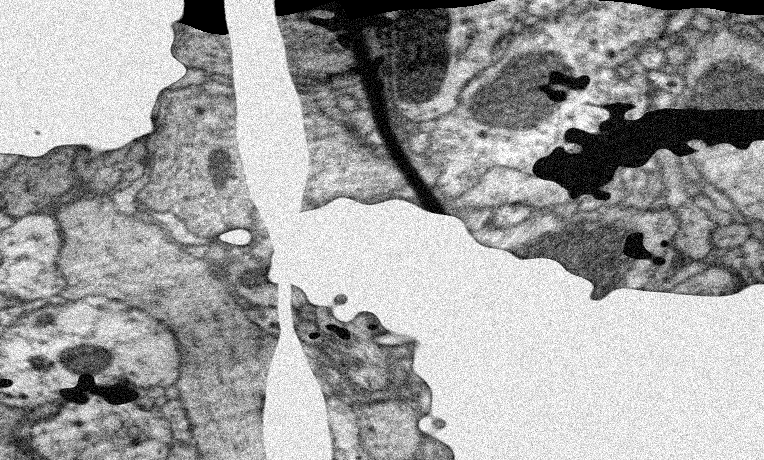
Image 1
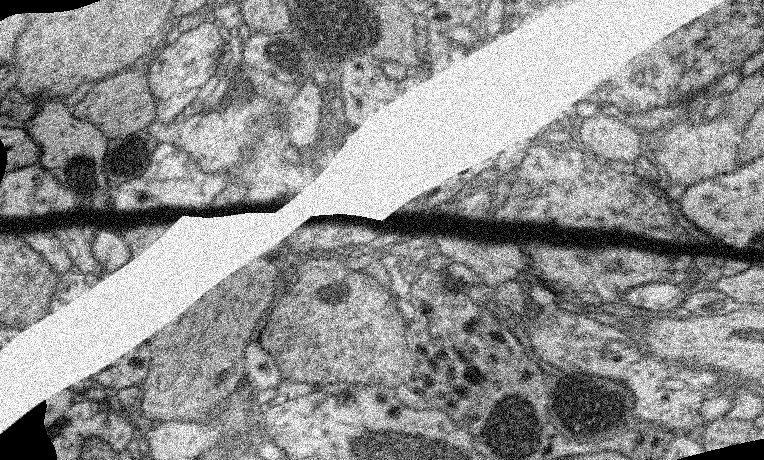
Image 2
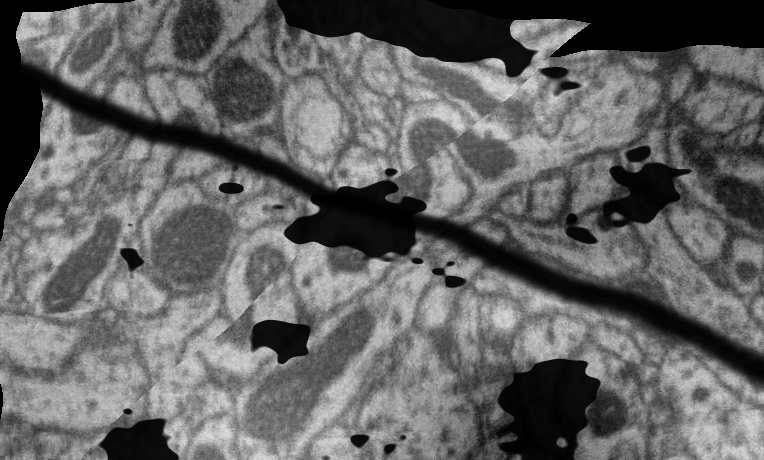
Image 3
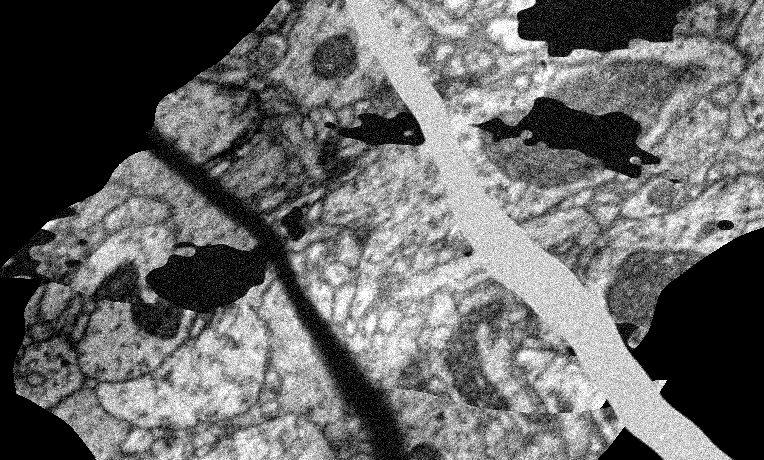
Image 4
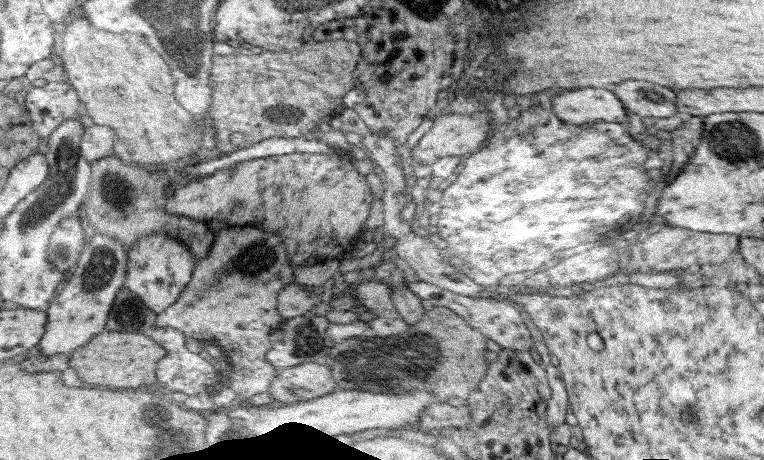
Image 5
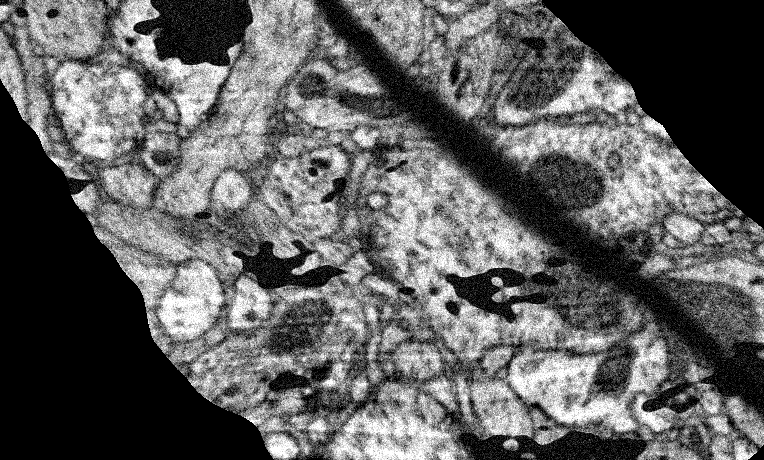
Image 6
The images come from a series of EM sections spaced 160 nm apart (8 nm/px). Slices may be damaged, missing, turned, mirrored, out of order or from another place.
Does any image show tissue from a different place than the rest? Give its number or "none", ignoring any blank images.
3

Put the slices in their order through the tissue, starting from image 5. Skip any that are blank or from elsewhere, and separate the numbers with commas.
5, 2, 6, 1, 4

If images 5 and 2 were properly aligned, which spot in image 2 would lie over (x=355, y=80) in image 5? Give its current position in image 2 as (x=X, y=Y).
(x=401, y=326)

